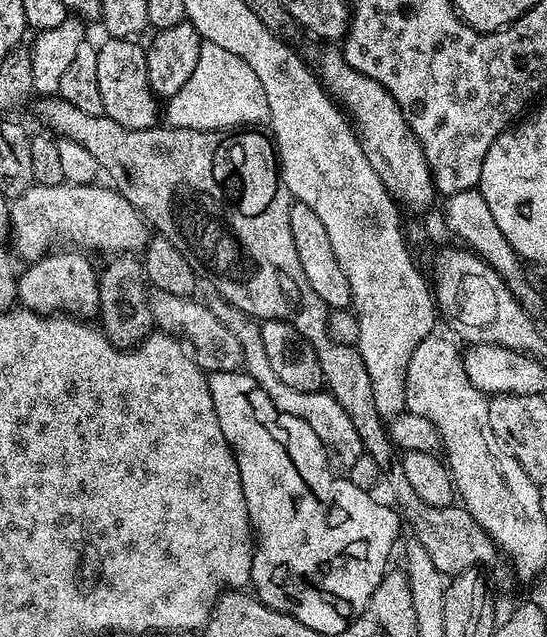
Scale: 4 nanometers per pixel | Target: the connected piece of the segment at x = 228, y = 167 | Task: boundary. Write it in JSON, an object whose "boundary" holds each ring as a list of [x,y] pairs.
{"boundary":[[[40,96],[35,100],[36,114],[44,125],[41,127],[60,138],[74,140],[82,144],[82,148],[88,149],[90,156],[98,160],[101,171],[112,177],[111,185],[119,190],[120,195],[133,208],[144,215],[149,227],[160,226],[159,233],[163,238],[170,240],[170,244],[174,244],[179,250],[187,252],[201,267],[204,265],[212,273],[212,282],[216,285],[217,292],[228,301],[227,305],[231,309],[239,310],[253,320],[289,322],[312,345],[318,356],[318,364],[322,364],[327,393],[334,395],[338,404],[342,404],[342,412],[350,416],[360,437],[363,453],[378,460],[383,481],[386,486],[388,482],[392,489],[397,502],[395,505],[403,521],[412,525],[411,533],[426,548],[438,572],[444,576],[455,576],[467,570],[494,565],[496,554],[498,555],[496,543],[463,505],[431,506],[418,496],[418,492],[414,492],[410,479],[406,477],[404,463],[398,457],[398,448],[388,436],[385,419],[378,412],[378,404],[374,404],[370,372],[366,372],[366,364],[360,351],[351,341],[335,342],[332,339],[332,330],[328,327],[330,307],[324,303],[322,296],[318,296],[318,292],[314,292],[314,288],[310,288],[310,280],[306,280],[306,272],[302,272],[302,263],[294,248],[294,236],[290,233],[290,208],[294,199],[281,179],[277,161],[270,153],[269,135],[259,134],[256,131],[259,129],[256,128],[191,130],[167,124],[157,125],[150,130],[131,130],[122,128],[122,124],[114,124],[114,120],[110,120],[105,113],[82,112],[59,96]]]}

